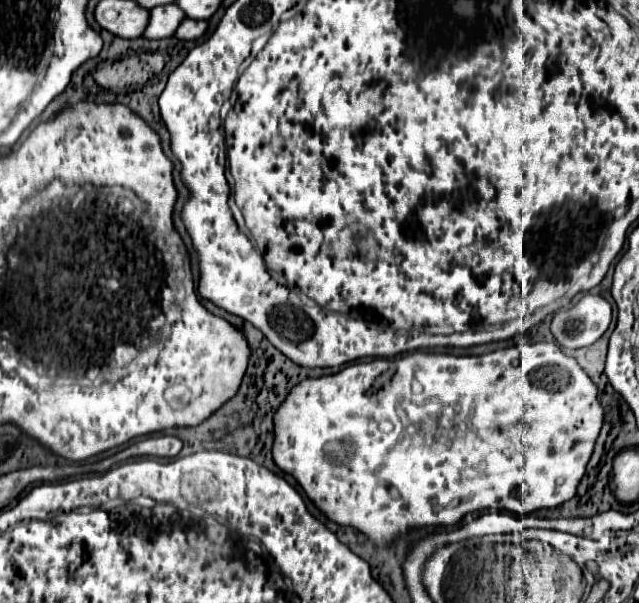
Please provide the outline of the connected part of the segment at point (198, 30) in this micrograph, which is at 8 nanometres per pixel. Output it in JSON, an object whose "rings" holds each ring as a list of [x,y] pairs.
{"rings":[[[184,19],[184,23],[180,23],[180,27],[178,27],[178,31],[176,31],[176,37],[178,37],[178,39],[192,41],[192,39],[198,39],[198,37],[202,37],[206,29],[208,29],[208,21]]]}

